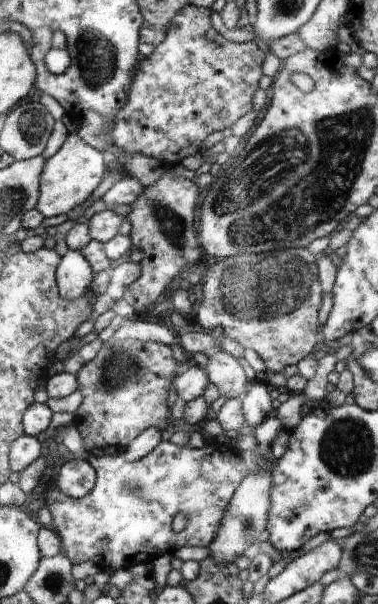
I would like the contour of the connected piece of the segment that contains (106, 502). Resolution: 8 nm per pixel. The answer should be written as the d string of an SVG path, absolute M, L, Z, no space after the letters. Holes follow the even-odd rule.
M214 440L209 441L205 444L205 447L201 447L199 449L192 448L189 445L186 446L178 446L173 444L171 441L162 441L151 451L145 455L145 457L141 457L141 459L133 459L133 461L128 461L123 453L115 456L93 456L88 455L86 460L89 462L89 465L93 467L96 471L96 481L93 489L91 489L90 493L87 493L85 497L81 499L71 499L71 497L67 497L64 493L59 491L59 487L53 486L52 483L47 484L48 488L46 491L46 497L44 499L45 507L49 509L53 519L53 530L57 532L57 535L61 538L63 553L69 558L69 561L72 562L73 565L76 563L83 563L85 561L92 561L100 568L100 570L111 569L112 571L117 569L131 569L135 566L145 564L151 562L157 557L157 555L161 555L161 553L165 553L167 549L175 549L175 547L207 547L213 539L215 539L215 535L217 535L217 531L219 531L219 527L221 525L221 521L223 519L223 515L228 508L228 505L233 499L233 495L235 491L237 491L237 487L241 485L241 481L245 479L245 475L247 475L247 471L245 471L245 463L241 463L239 459L237 459L237 455L231 451L231 449L221 449L221 447L217 447L214 444ZM179 513L183 513L185 517L187 517L187 525L185 529L181 532L175 533L171 528L173 524L173 519L175 519L175 515L179 515Z

